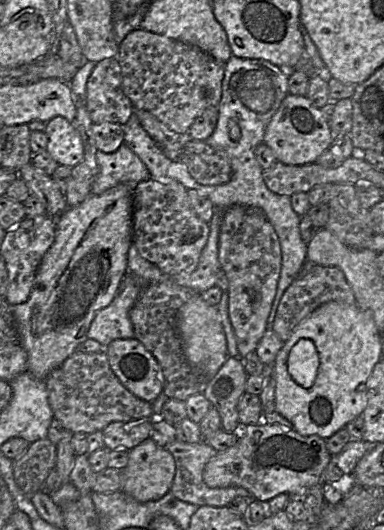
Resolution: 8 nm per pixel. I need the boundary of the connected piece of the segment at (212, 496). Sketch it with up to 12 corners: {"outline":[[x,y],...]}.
{"outline":[[175,440],[170,493],[200,506],[228,507],[252,498],[243,487],[211,488],[203,480],[217,454],[207,443]]}

